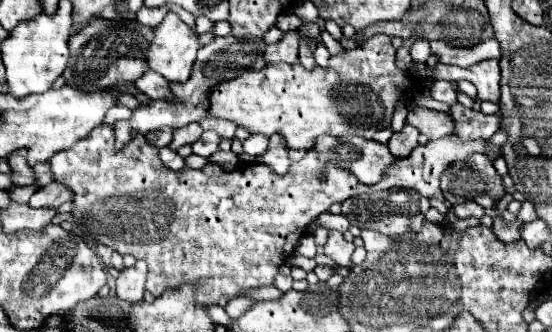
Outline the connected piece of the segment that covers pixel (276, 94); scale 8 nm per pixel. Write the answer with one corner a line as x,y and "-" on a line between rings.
374,35
364,41
360,47
336,55
330,59
330,67
314,67
306,69
300,61
294,65
266,65
260,71
246,71
244,75
218,83
208,91
208,117
228,119
252,135
262,133
266,137
280,133
286,141
288,149
312,149
318,135
360,135
364,139
372,139
372,135
390,125
394,105
406,97
412,99
414,91
420,87
420,81
410,79
404,71
400,71
394,63
396,49
390,43
388,35

